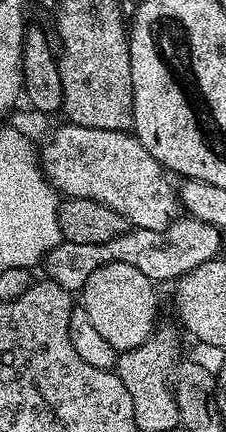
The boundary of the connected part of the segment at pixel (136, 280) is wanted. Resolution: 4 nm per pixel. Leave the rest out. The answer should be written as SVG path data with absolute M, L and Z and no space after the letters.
M102 264L102 268L90 272L90 280L86 280L82 308L86 316L90 316L98 336L105 338L117 352L133 350L152 337L157 329L156 290L154 283L131 264Z

